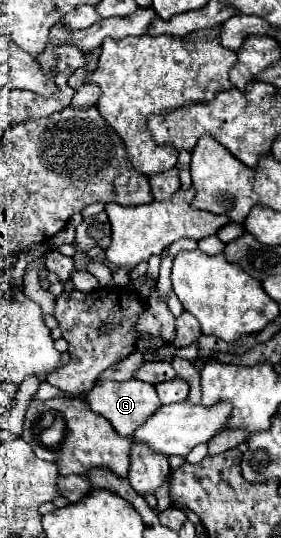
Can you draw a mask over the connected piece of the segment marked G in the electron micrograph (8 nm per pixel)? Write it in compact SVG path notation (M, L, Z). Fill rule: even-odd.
M129 379L129 381L123 381L123 383L101 381L87 393L85 399L87 399L89 407L95 413L103 415L113 425L113 429L123 437L131 437L133 431L141 425L141 421L145 421L145 417L153 415L161 407L161 401L155 393L155 387L145 383L145 381L139 381L139 379Z

